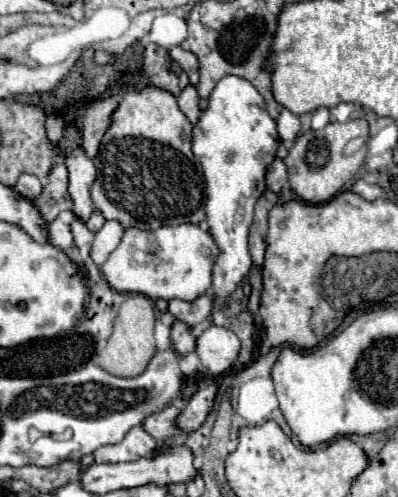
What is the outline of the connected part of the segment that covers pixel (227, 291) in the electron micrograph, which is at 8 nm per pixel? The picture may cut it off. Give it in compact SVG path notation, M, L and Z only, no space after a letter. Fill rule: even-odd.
M227 75L223 77L209 95L207 107L201 111L199 121L193 125L191 147L195 157L199 159L207 183L207 201L205 201L205 221L209 225L209 233L219 247L219 255L213 263L213 289L215 301L219 307L227 305L229 295L235 291L237 283L249 273L251 253L249 253L249 225L253 221L253 207L257 199L265 193L265 169L275 159L275 153L281 145L281 137L277 133L277 123L269 117L265 109L265 101L259 91L241 77Z

